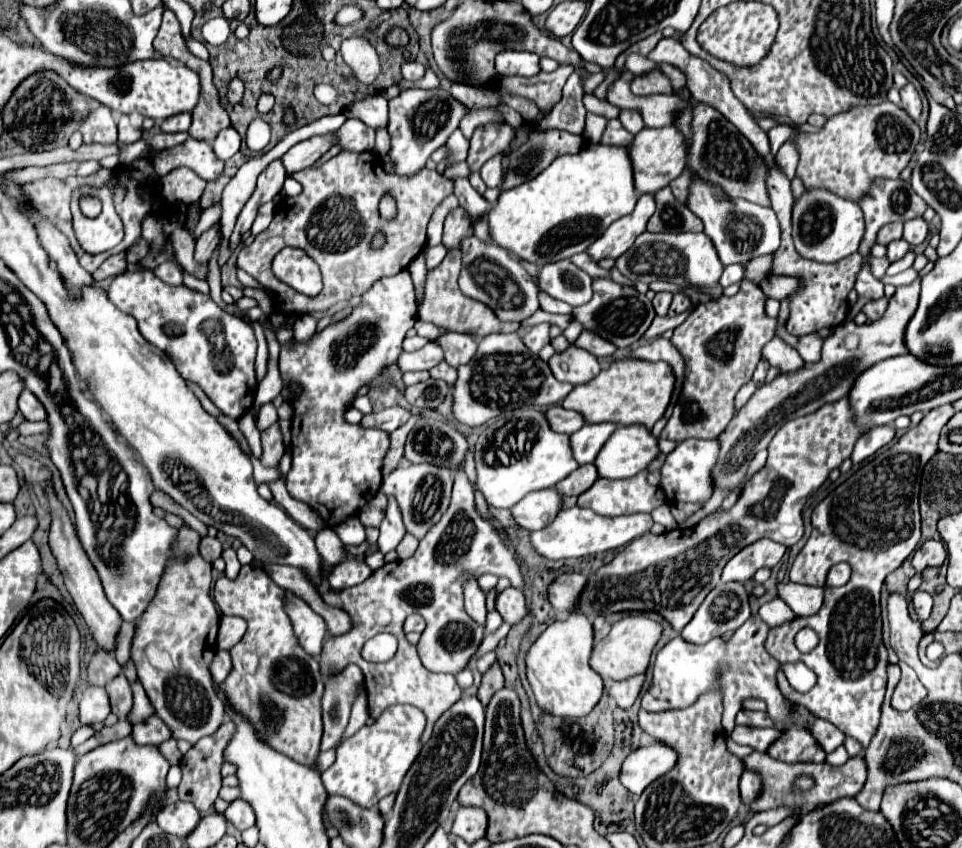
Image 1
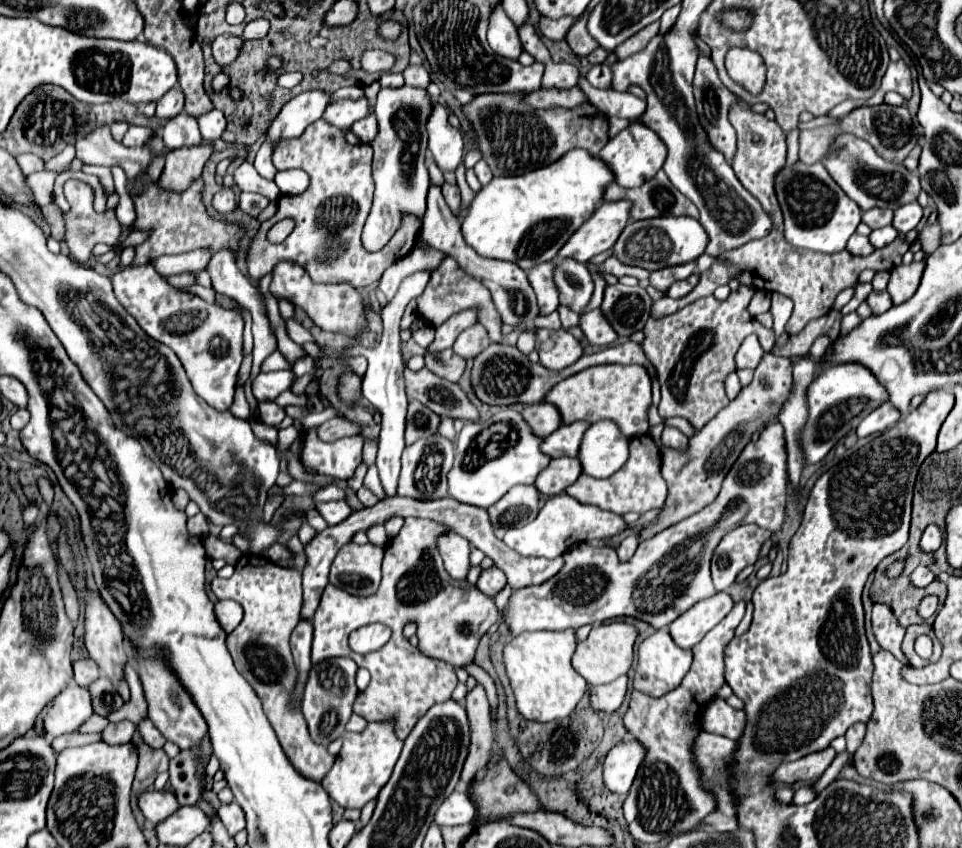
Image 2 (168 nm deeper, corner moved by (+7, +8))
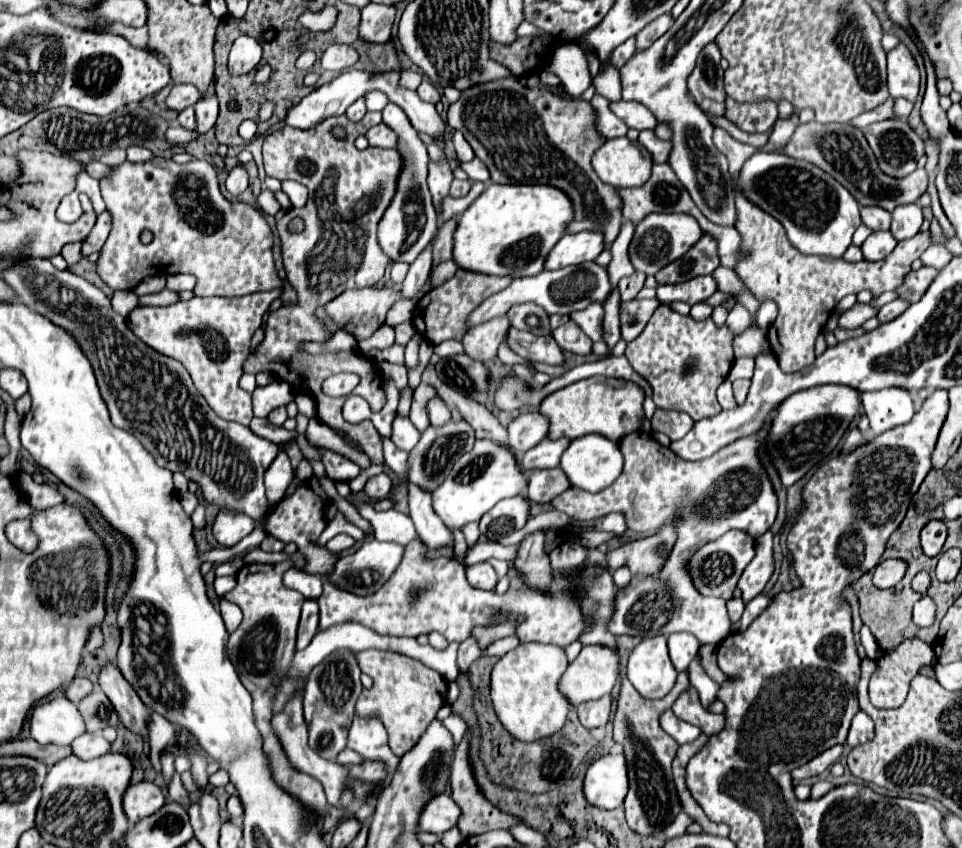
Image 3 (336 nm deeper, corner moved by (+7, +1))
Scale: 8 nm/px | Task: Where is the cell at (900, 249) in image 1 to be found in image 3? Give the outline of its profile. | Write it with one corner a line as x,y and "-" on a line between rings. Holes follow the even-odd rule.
873,232
861,246
865,260
883,260
885,256
889,256
893,252
893,248
897,246
897,240
893,238
891,232

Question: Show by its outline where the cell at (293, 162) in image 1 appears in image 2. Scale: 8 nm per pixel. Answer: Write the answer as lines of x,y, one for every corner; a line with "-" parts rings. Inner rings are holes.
361,97
361,99
339,99
327,107
323,119
327,119
329,123
335,123
335,127
349,129
355,121
369,115
367,105
369,105
369,101
365,97

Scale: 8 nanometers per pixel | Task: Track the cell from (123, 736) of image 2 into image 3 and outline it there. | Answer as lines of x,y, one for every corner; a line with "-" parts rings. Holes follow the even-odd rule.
83,734
71,744
71,748
73,748
73,754
79,756
81,760
91,760
107,754
111,750
111,744
101,734

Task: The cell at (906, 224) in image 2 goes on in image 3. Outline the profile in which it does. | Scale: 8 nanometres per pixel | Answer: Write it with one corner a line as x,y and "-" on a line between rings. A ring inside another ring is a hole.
907,204
907,206
897,206
893,210
893,222
891,222
891,234
897,240
911,238
919,232
923,224
923,214
919,204

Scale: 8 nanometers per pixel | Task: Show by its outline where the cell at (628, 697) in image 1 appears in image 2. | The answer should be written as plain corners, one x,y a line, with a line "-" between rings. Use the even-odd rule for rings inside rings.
627,675
615,679
609,685
603,687
591,687
589,691
589,699
591,699
591,707
595,711
603,711
603,713
613,713
619,709
619,705
623,703
623,697
627,693

